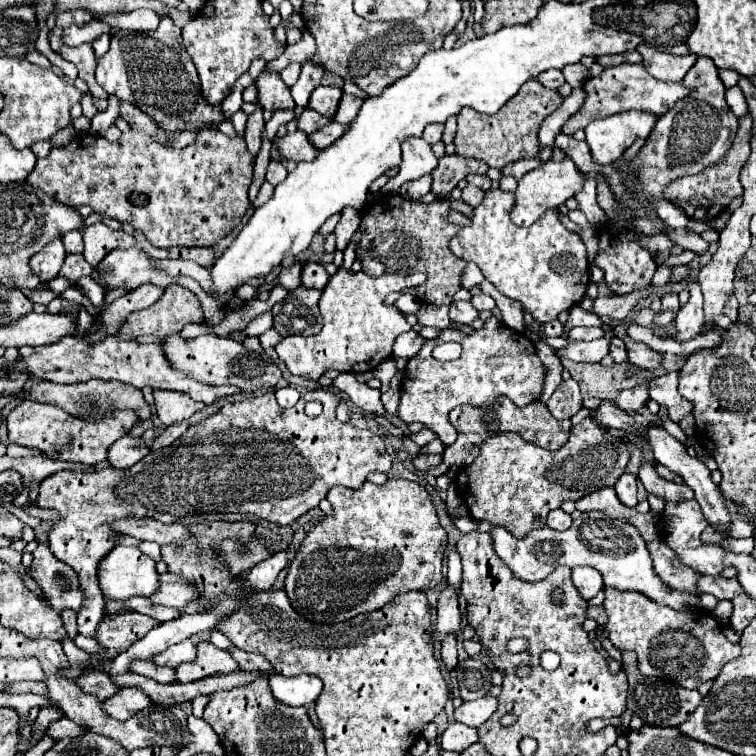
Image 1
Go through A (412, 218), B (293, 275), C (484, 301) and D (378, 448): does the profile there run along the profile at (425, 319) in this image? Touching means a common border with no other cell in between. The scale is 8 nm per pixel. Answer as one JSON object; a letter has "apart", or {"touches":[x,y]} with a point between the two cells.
{"A":{"touches":[434,304]},"B":"apart","C":"apart","D":"apart"}

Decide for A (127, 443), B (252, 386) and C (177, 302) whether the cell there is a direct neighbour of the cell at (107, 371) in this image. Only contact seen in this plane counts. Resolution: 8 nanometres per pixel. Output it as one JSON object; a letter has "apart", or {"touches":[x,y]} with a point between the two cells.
{"A":"apart","B":{"touches":[192,376]},"C":{"touches":[124,338]}}

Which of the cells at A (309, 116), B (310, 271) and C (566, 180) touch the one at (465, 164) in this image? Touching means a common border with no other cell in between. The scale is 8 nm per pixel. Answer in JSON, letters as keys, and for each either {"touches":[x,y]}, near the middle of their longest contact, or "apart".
{"A":"apart","B":"apart","C":"apart"}

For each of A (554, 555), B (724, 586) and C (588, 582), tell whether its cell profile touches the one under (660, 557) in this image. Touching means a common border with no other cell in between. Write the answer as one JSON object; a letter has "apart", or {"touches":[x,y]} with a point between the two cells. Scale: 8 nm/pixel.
{"A":{"touches":[660,577]},"B":{"touches":[696,585]},"C":"apart"}

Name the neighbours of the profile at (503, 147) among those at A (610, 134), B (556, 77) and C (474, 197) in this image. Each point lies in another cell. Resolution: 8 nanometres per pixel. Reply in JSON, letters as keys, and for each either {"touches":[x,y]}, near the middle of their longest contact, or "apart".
{"A":"apart","B":{"touches":[544,85]},"C":"apart"}

